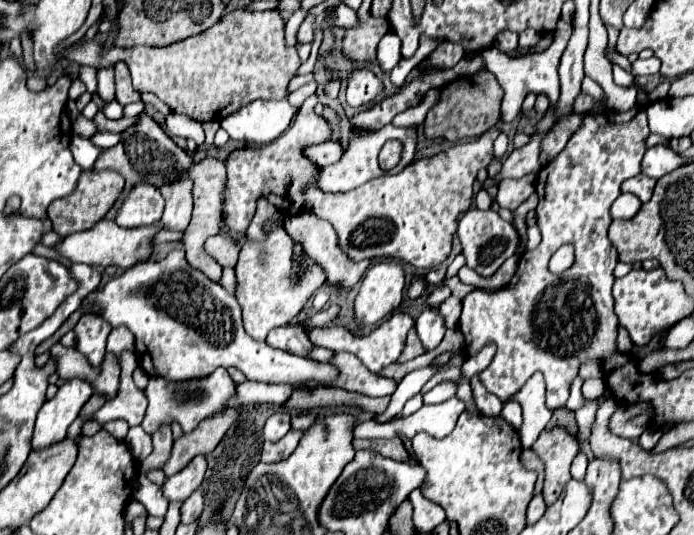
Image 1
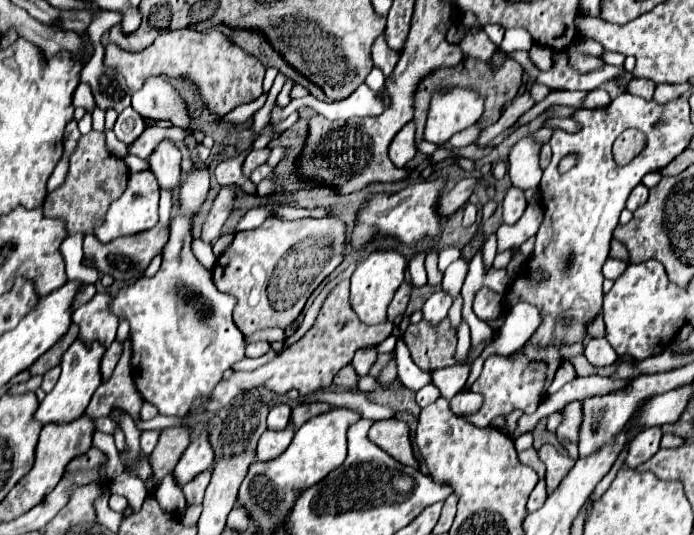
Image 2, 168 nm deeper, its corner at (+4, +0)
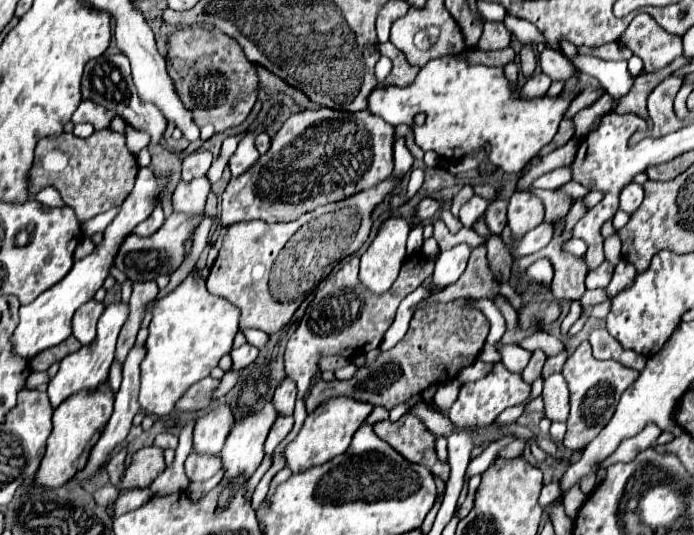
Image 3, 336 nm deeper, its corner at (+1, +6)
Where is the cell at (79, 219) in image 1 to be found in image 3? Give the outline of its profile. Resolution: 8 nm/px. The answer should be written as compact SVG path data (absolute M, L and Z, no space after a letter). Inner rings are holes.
M98 130L102 138L92 142L90 138L76 138L74 134L46 136L36 144L32 174L30 174L30 194L34 196L40 188L54 186L66 206L70 206L80 222L94 218L96 214L120 206L124 198L132 192L138 164L136 156L126 148L126 136L114 130Z

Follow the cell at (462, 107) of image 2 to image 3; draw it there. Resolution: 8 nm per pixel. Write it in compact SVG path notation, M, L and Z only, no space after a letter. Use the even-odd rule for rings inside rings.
M460 52L430 60L406 88L380 86L370 94L368 110L382 116L392 126L412 126L414 140L424 152L432 150L440 158L452 162L458 160L458 156L476 154L490 144L486 158L496 168L502 168L508 174L518 174L528 160L532 160L554 138L560 120L578 94L580 88L576 86L558 96L544 94L538 98L524 98L520 88L512 86L504 76L502 68L470 64L466 52ZM420 112L426 114L422 126L414 122L414 116Z

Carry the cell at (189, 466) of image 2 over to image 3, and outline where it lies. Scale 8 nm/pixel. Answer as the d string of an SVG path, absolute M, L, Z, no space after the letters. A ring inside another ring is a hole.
M216 406L202 418L198 418L194 428L194 450L206 454L220 454L230 428L234 424L234 416L230 406Z

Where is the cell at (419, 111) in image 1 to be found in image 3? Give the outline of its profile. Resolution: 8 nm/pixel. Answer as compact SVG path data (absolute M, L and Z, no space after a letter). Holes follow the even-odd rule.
M398 140L394 144L394 170L380 184L346 198L344 202L316 208L294 222L266 224L254 220L228 226L220 254L208 276L208 290L226 298L240 310L242 330L258 328L266 334L282 330L302 300L332 272L332 268L366 242L374 208L402 182L412 164L414 156L404 146L404 140Z

